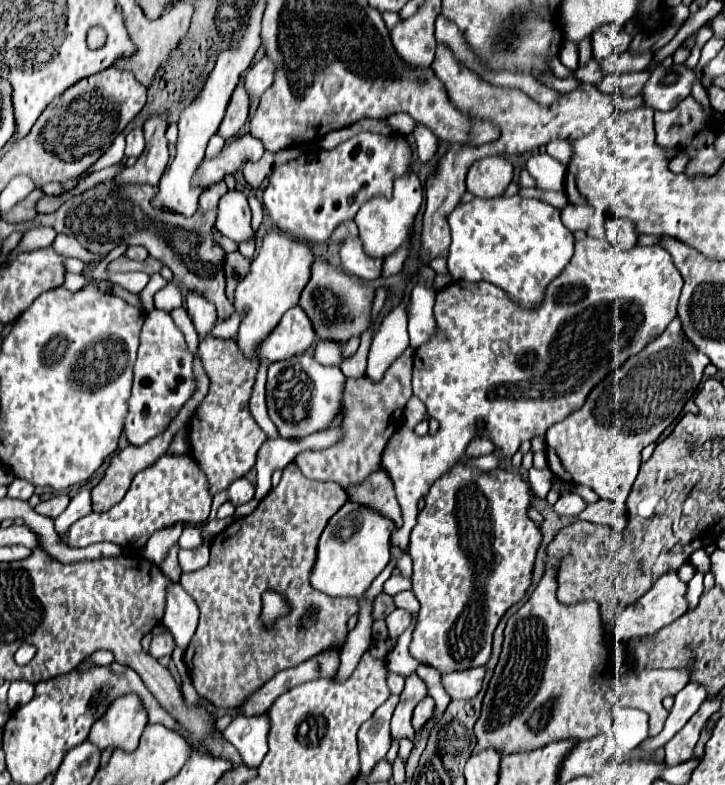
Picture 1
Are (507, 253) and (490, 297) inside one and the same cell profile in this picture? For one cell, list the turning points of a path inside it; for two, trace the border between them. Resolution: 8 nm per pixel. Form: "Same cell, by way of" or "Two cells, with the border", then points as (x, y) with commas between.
Two cells, with the border (454, 281), (467, 280), (470, 282), (484, 281), (490, 283), (503, 290), (510, 297), (510, 300), (515, 302), (520, 308), (528, 311)

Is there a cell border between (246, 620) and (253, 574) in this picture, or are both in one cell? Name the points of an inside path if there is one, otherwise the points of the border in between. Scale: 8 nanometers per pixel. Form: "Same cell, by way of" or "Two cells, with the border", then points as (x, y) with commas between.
Same cell, by way of (241, 595)

